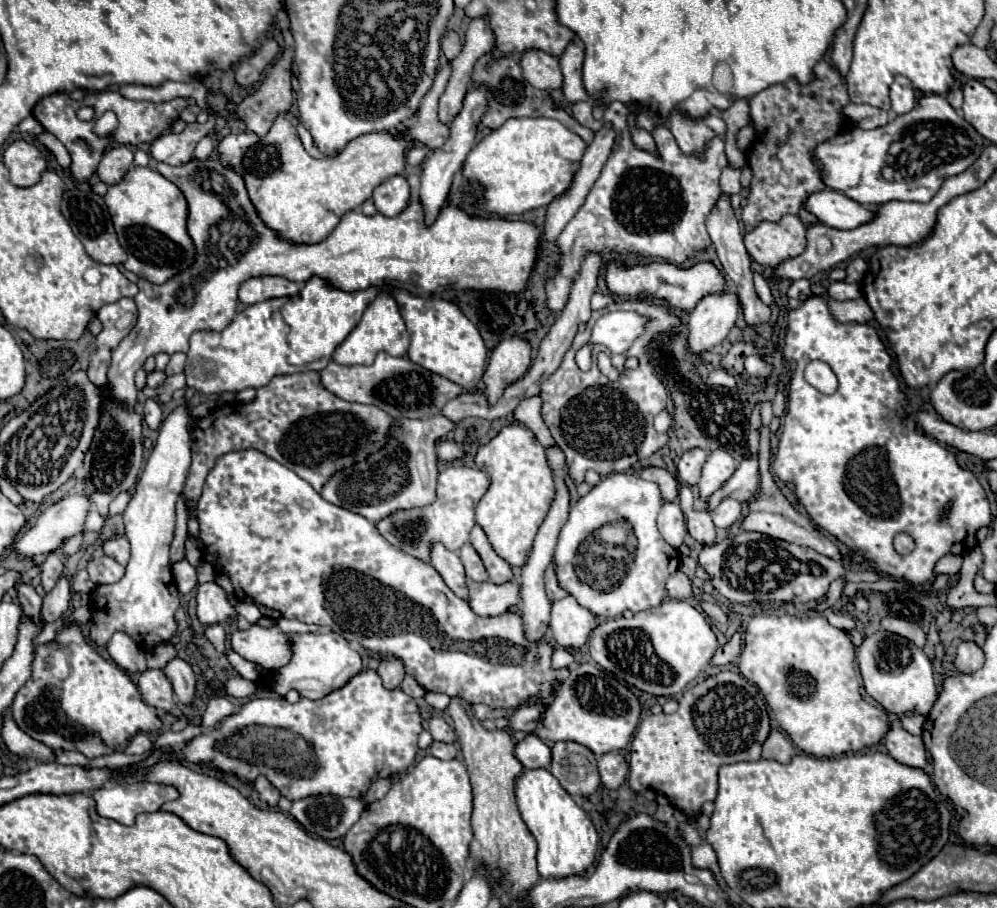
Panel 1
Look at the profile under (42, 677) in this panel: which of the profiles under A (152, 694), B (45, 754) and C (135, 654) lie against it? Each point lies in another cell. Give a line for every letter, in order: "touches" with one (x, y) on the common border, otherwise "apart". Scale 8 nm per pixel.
A: touches (145, 700)
B: touches (27, 733)
C: touches (116, 663)

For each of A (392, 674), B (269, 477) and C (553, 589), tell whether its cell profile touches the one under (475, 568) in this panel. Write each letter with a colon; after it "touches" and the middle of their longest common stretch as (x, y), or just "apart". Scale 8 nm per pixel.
A: apart
B: apart
C: apart

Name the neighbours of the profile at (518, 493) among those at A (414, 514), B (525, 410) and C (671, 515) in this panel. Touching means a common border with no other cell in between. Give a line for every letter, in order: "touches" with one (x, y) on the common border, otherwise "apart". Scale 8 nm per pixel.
A: touches (484, 493)
B: touches (531, 431)
C: apart

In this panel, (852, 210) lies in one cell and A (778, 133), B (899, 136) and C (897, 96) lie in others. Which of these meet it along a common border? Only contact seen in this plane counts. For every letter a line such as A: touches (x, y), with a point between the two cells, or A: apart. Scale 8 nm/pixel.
A: touches (812, 193)
B: touches (850, 197)
C: apart

